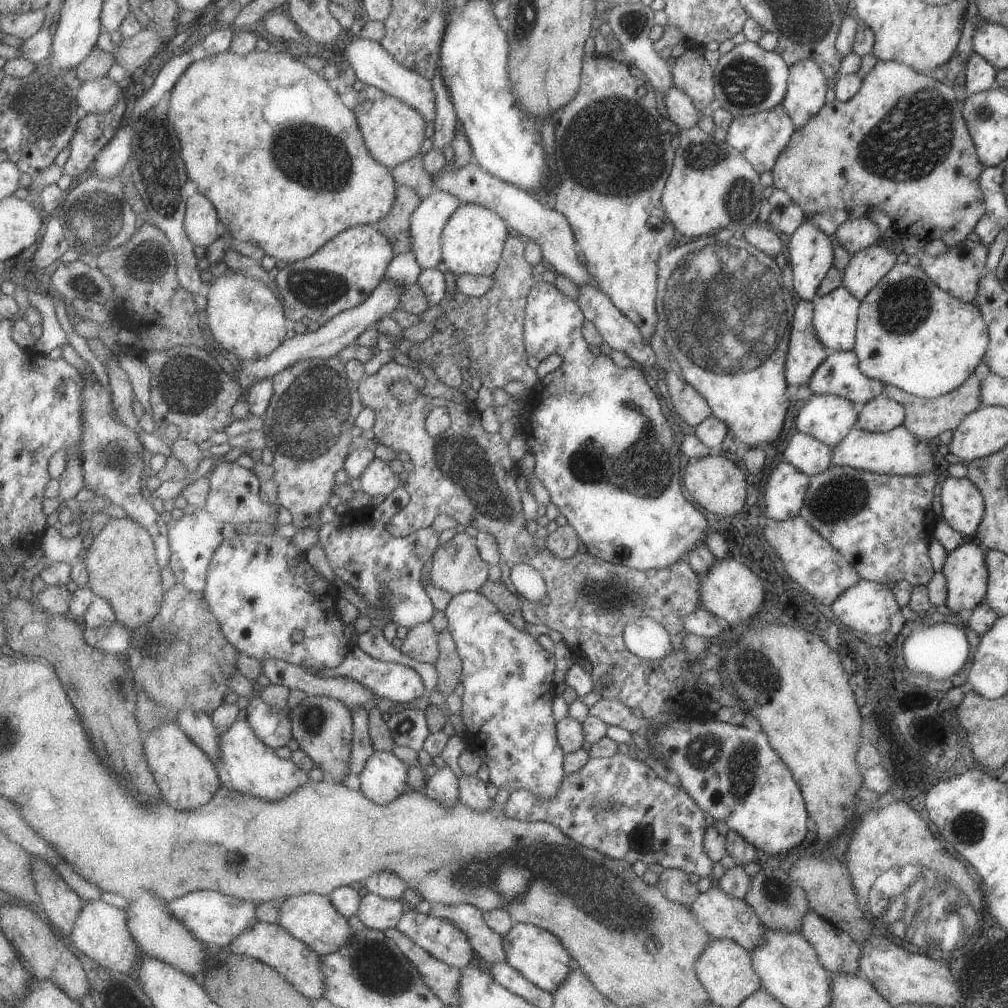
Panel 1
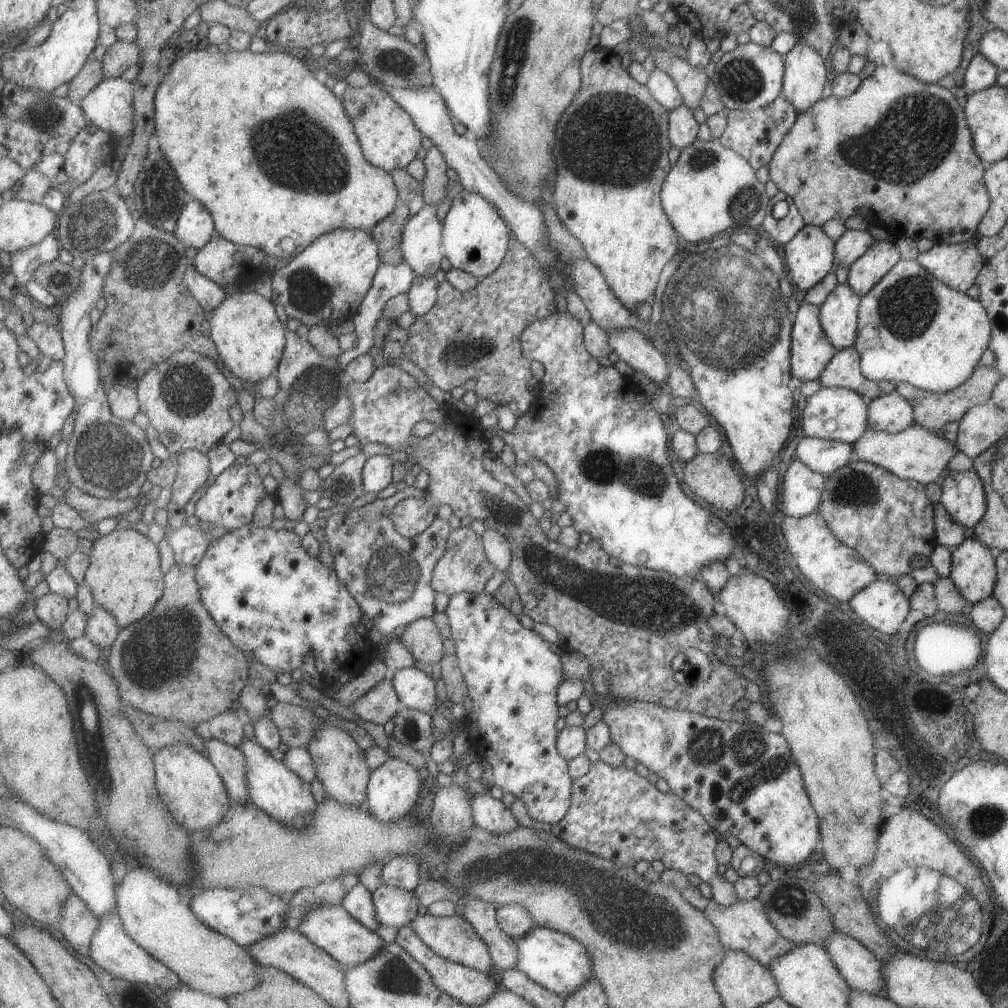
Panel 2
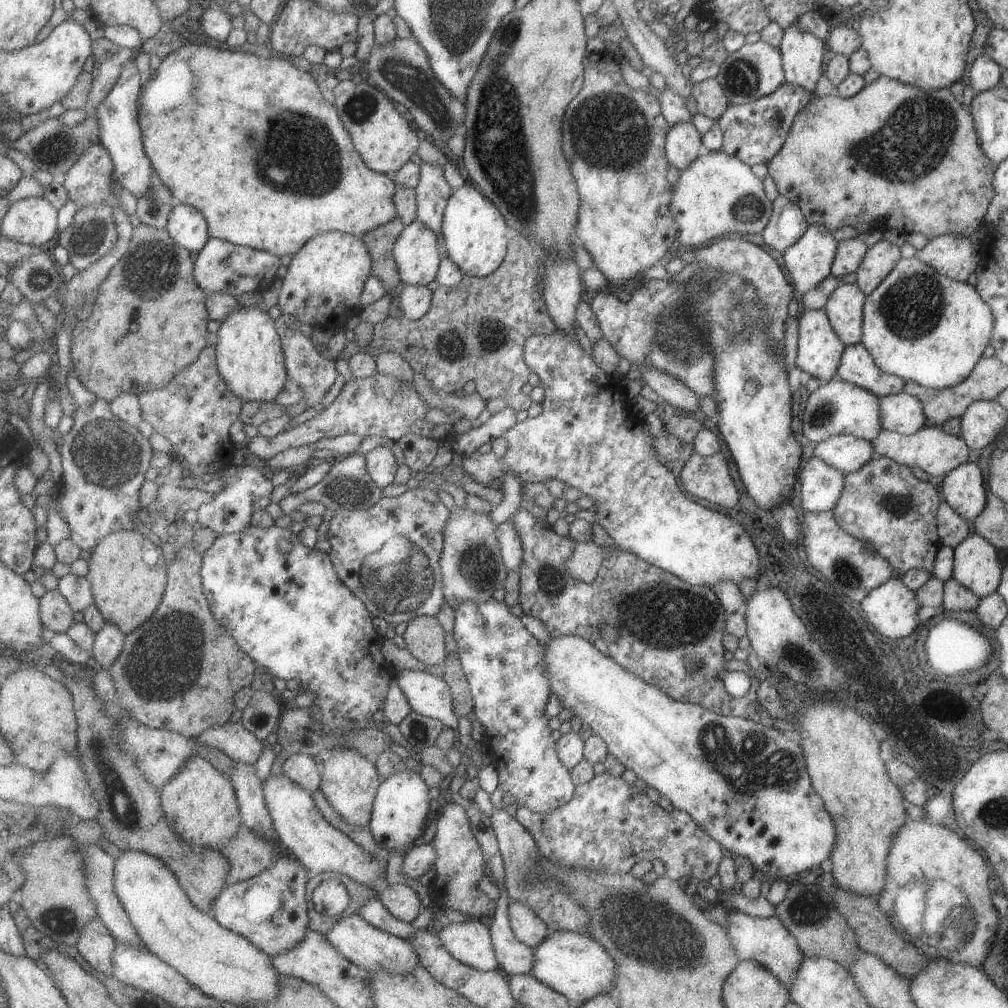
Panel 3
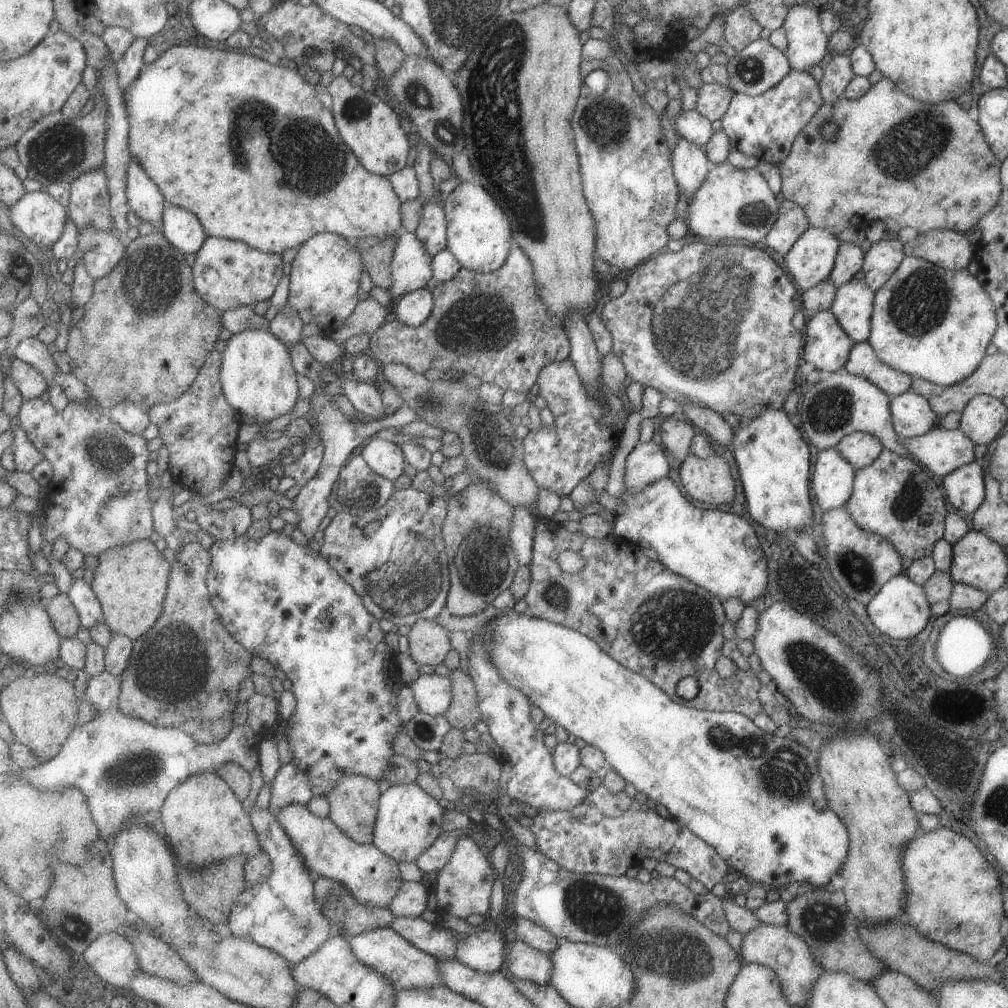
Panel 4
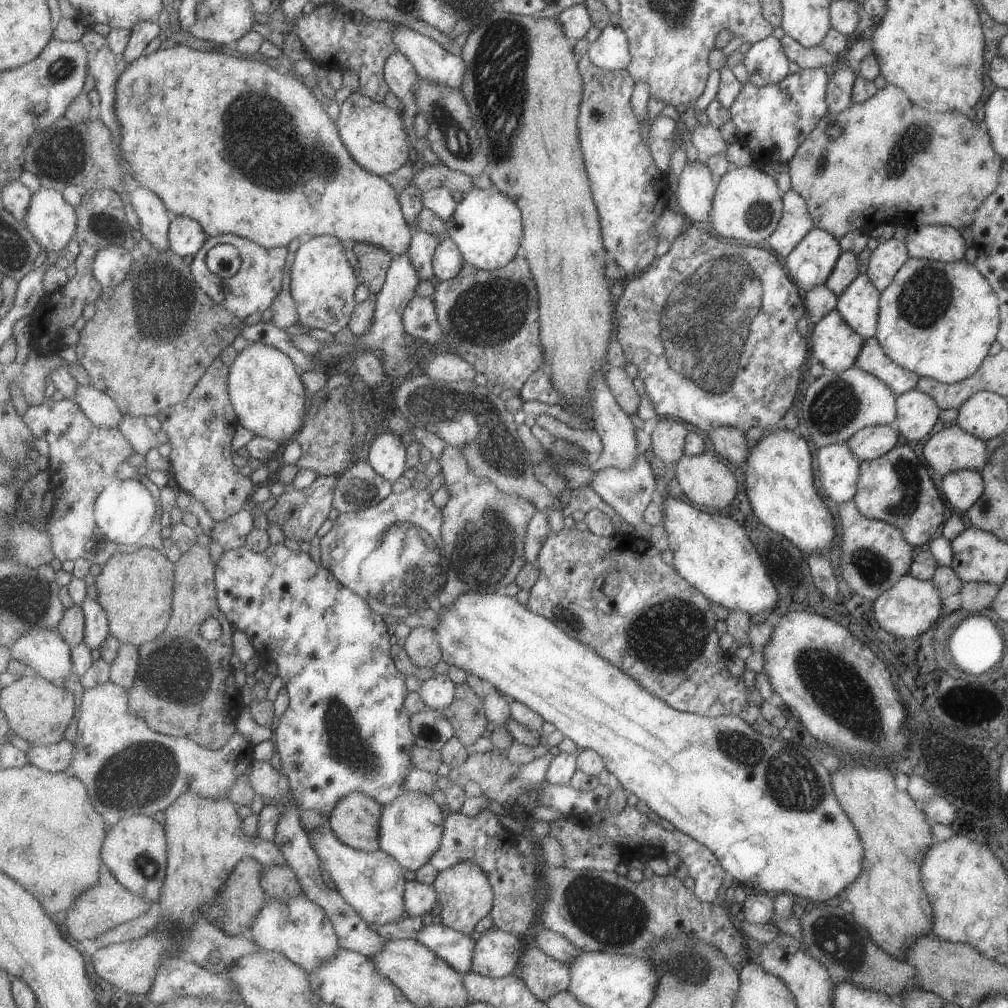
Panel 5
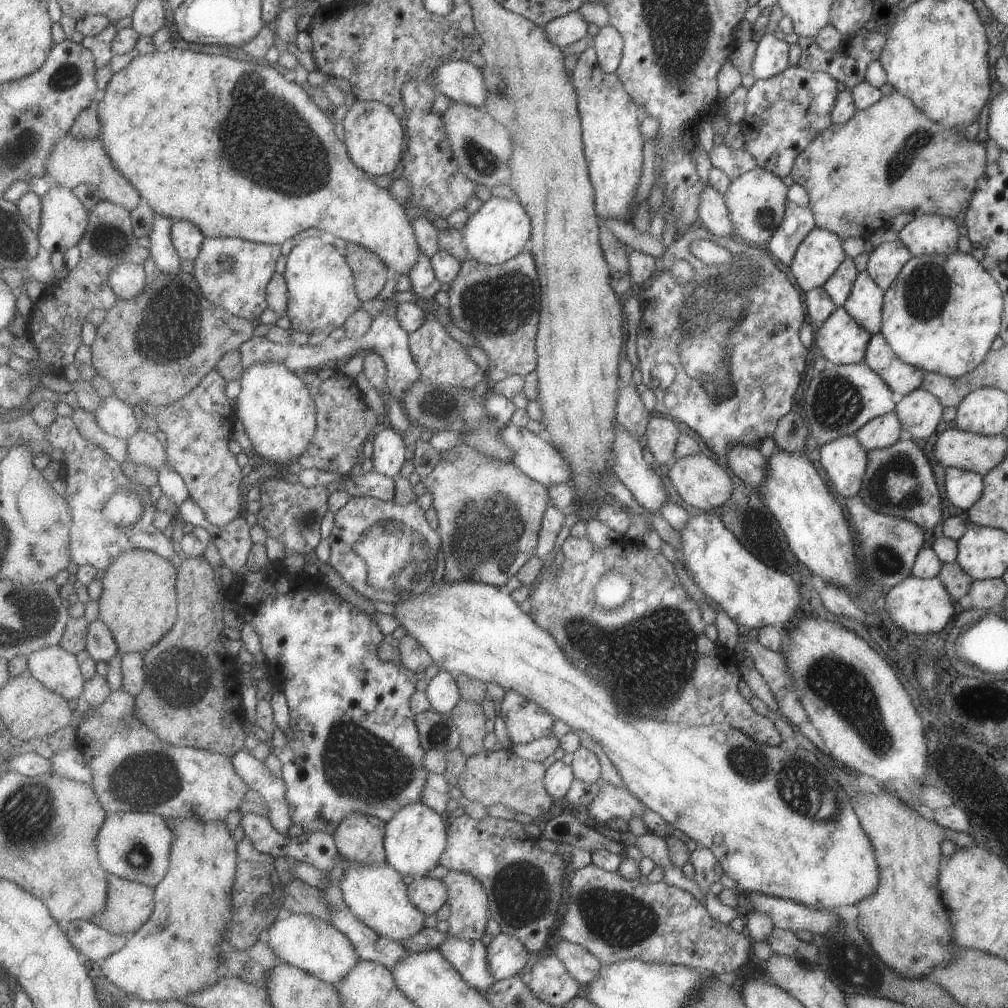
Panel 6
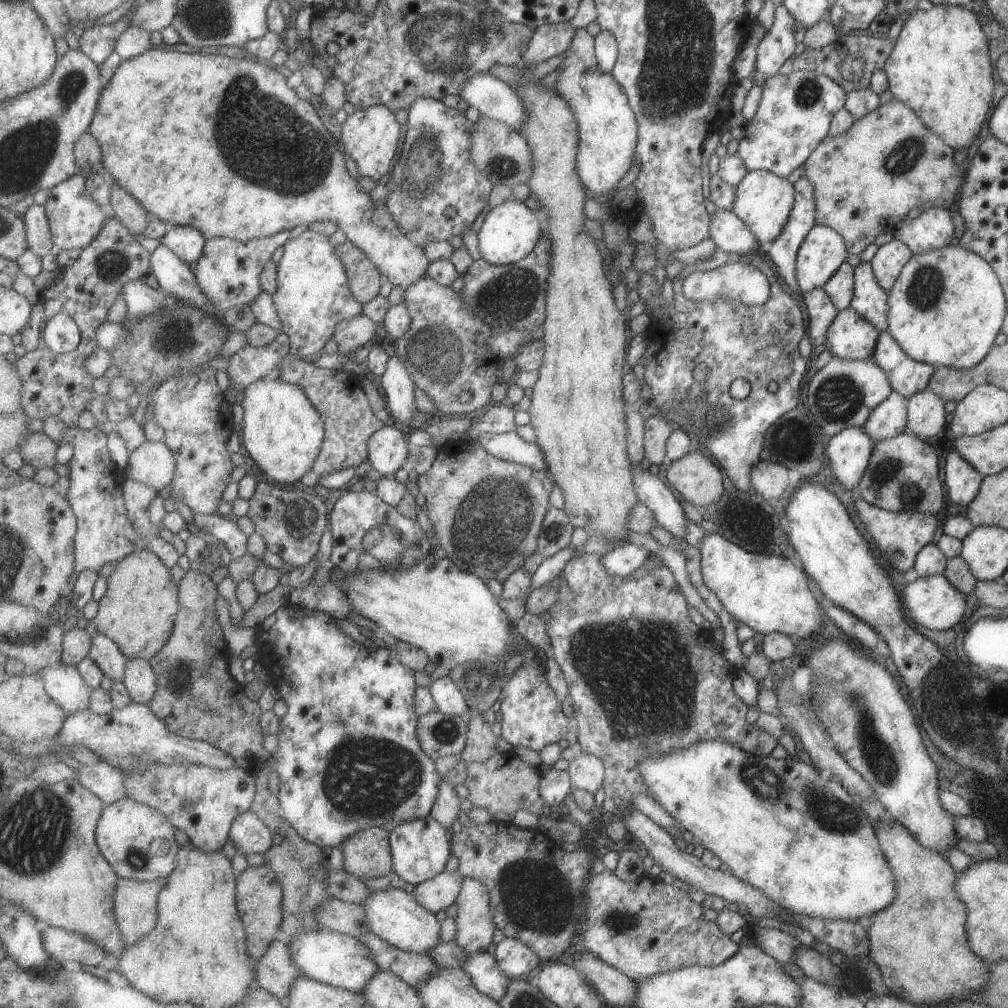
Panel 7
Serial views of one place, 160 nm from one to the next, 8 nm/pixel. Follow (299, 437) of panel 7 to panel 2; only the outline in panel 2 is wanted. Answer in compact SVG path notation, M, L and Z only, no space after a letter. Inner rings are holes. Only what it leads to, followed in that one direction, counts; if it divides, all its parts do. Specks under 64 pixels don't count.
M237 292L213 312L213 317L209 322L211 326L211 337L216 342L220 357L231 372L243 381L250 381L257 386L266 378L273 377L277 374L281 364L284 350L286 349L286 326L279 320L277 310L273 306L272 298L265 299L257 293L240 293Z

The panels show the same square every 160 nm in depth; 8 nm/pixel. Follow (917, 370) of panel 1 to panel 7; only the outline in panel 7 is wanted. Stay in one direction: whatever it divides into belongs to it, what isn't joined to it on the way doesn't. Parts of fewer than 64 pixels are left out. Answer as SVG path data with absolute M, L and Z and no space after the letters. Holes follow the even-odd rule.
M960 245L912 255L887 294L886 332L900 350L917 362L934 367L949 366L955 370L967 370L983 360L1000 332L1006 310L1005 298L993 270L983 258Z

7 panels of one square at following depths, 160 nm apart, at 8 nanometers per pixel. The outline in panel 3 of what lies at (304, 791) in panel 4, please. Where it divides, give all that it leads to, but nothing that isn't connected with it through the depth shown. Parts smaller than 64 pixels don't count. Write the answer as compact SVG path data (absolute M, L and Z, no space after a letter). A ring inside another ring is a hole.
M304 754L291 755L283 762L284 775L311 794L315 790L321 790L322 769L319 759Z

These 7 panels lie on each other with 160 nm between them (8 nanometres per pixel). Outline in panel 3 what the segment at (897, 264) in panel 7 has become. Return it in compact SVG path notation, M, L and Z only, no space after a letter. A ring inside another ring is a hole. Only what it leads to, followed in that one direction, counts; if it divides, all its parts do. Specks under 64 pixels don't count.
M882 239L866 250L855 271L855 284L868 295L899 262L900 248Z

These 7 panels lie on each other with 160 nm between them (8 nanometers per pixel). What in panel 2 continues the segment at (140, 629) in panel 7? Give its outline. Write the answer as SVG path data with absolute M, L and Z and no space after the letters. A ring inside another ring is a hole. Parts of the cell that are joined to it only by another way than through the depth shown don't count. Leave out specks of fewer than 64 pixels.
M117 526L108 535L93 542L89 555L90 565L85 584L91 587L96 604L113 614L122 629L153 612L166 592L166 574L161 570L161 552L153 539L137 529Z

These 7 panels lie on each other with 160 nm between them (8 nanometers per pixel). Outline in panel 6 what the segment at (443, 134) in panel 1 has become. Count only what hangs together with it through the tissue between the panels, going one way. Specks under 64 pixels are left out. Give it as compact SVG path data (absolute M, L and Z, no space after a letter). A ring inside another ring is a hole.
M425 253L420 256L419 262L411 271L409 278L412 284L411 292L419 301L433 301L435 294L443 288L432 265L432 258Z

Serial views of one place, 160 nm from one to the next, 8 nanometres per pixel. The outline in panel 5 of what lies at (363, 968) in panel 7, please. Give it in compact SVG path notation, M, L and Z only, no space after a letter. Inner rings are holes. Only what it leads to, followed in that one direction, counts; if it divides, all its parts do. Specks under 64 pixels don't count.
M305 892L287 903L269 898L249 936L261 950L283 953L309 973L314 973L323 963L334 959L343 950L334 922L331 922L326 910L313 902Z

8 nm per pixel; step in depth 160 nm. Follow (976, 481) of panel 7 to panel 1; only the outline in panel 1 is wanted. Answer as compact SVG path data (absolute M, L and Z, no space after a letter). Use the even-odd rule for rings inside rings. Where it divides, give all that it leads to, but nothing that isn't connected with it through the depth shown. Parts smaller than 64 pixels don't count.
M948 475L941 484L939 494L941 516L960 534L975 534L984 515L984 500L977 487L965 476Z

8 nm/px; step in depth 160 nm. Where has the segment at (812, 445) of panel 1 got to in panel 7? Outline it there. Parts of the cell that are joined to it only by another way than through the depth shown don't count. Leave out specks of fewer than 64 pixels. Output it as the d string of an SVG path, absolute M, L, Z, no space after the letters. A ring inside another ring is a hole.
M892 391L888 398L871 410L862 428L873 444L903 433L906 427L905 400L903 396Z

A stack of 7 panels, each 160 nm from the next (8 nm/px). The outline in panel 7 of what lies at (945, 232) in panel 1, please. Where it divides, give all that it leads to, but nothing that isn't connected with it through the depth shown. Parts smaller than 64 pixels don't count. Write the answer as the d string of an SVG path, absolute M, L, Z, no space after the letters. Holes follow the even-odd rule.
M895 101L884 103L879 105L878 108L875 108L872 112L869 112L866 116L863 116L860 120L854 120L853 125L845 132L841 134L835 134L835 136L826 135L826 137L819 142L819 145L807 156L807 159L803 164L800 165L799 169L804 173L801 173L803 177L807 178L811 188L813 188L813 202L814 202L814 222L815 225L823 225L830 227L832 230L835 230L841 238L843 238L846 252L848 254L855 255L856 257L869 246L875 240L875 237L881 233L892 233L895 225L898 225L899 222L902 222L907 215L907 212L913 208L918 208L921 212L929 210L929 208L940 207L943 209L951 210L953 208L953 202L956 200L953 199L956 192L962 187L965 170L959 172L958 169L962 170L967 166L965 161L963 165L956 164L953 161L953 154L956 151L953 148L950 148L941 140L937 134L930 132L923 124L919 121L919 118L905 105L901 102Z

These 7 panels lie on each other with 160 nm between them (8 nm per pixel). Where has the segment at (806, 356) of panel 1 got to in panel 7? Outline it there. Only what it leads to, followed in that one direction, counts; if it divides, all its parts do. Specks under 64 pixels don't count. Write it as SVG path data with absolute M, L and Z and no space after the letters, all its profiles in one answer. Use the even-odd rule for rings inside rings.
M851 308L839 310L825 332L831 356L843 360L871 359L879 331Z

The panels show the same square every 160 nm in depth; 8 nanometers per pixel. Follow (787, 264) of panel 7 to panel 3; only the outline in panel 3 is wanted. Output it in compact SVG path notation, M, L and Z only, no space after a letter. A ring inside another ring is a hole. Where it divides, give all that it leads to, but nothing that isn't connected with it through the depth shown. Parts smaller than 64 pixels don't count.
M777 195L772 201L771 216L760 232L760 236L767 246L782 253L801 238L806 227L806 220L801 209L784 196Z

